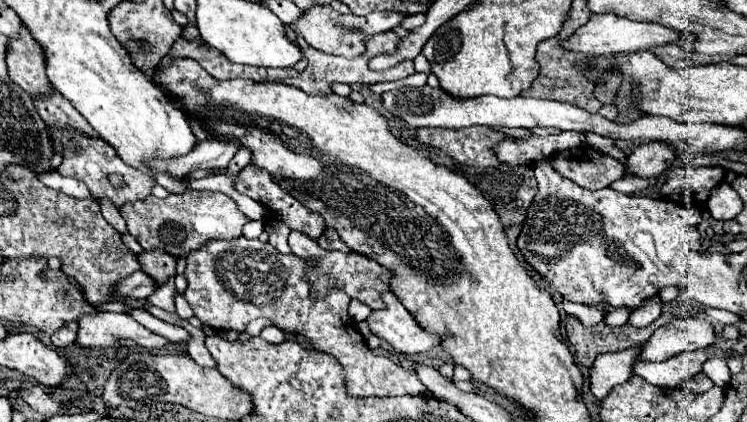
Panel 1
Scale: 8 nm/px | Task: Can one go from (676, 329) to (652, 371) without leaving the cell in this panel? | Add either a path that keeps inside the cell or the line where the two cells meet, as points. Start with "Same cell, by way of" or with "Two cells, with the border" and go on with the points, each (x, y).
Two cells, with the border (639, 360), (645, 359), (652, 360), (653, 362), (662, 362), (681, 352), (706, 351)

